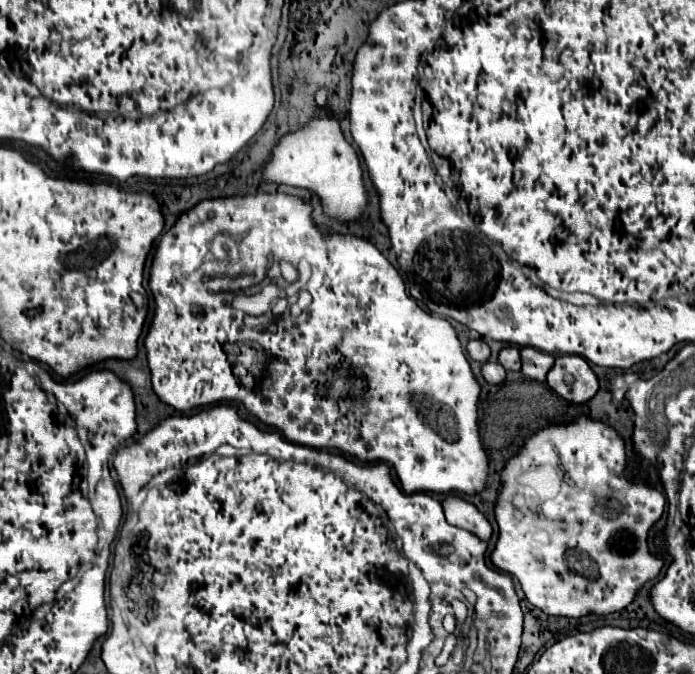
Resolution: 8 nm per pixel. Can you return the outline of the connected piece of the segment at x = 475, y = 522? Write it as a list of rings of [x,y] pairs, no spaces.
[[[450,494],[442,502],[442,508],[444,508],[448,524],[452,524],[456,528],[464,528],[464,530],[476,534],[480,540],[488,540],[492,536],[492,528],[490,528],[488,520],[484,518],[484,514],[480,514],[476,510],[474,504],[458,498],[456,494]]]

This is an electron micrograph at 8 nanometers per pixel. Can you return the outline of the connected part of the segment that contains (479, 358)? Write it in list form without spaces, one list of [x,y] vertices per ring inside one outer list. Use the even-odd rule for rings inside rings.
[[[470,340],[470,342],[466,344],[466,354],[468,354],[472,360],[484,364],[484,362],[488,360],[488,356],[490,356],[490,348],[488,348],[488,344],[482,342],[482,340]]]

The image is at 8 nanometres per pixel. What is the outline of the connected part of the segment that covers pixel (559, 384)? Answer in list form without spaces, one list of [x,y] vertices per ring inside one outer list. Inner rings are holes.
[[[558,356],[546,382],[556,394],[576,404],[588,402],[598,392],[598,378],[580,356]]]

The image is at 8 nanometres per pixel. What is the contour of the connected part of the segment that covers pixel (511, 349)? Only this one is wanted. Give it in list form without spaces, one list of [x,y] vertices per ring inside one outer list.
[[[506,346],[506,348],[502,348],[500,354],[498,354],[498,362],[500,362],[506,370],[516,370],[516,372],[518,372],[520,366],[522,366],[518,348],[516,348],[516,346]]]

